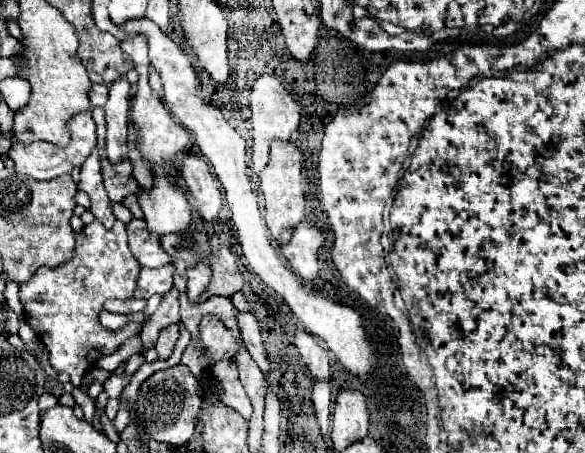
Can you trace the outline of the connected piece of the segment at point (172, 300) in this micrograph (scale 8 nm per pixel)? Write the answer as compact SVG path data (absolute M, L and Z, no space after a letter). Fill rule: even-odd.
M173 287L169 293L165 293L159 309L147 319L147 323L141 331L143 349L139 353L145 355L155 345L155 341L157 341L163 327L179 323L179 321L181 321L181 317L179 317L179 291Z

